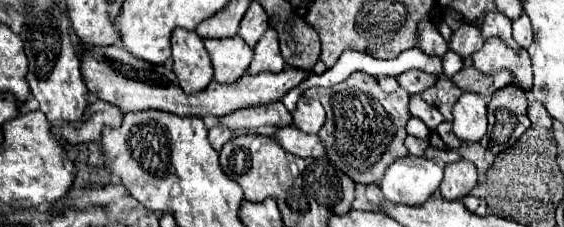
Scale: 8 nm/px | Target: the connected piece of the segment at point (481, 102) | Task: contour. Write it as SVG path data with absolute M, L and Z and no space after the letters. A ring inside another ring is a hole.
M461 94L453 106L453 132L463 142L479 142L487 134L487 102L483 96Z

